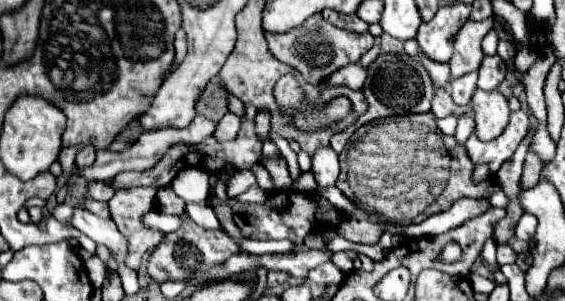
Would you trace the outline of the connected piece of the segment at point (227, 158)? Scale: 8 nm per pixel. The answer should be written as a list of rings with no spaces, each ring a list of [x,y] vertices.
[[[243,115],[241,129],[233,141],[217,141],[215,137],[205,139],[199,145],[185,145],[203,155],[219,159],[223,165],[231,165],[235,169],[251,169],[261,159],[261,139],[255,131],[255,121]]]

